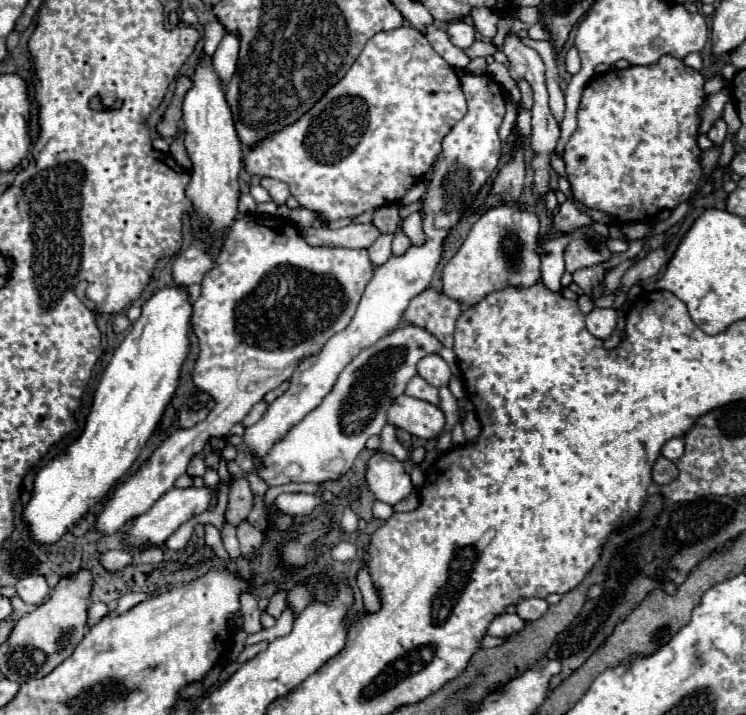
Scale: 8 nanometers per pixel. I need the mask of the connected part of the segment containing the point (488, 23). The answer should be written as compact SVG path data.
M473 7L471 19L473 19L473 25L477 27L477 31L481 35L493 39L495 31L497 31L497 19L499 19L499 15L495 11L491 13L487 7Z

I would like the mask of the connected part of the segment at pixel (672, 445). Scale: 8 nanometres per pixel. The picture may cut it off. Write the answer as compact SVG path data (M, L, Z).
M669 439L665 445L663 445L663 449L661 449L661 455L663 457L667 457L667 459L671 459L671 461L677 461L681 455L683 455L683 451L685 451L685 443L683 443L683 439Z

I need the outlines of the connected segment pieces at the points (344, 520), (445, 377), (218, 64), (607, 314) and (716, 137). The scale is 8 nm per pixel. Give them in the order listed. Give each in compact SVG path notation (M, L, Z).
M345 507L343 517L341 517L341 529L347 533L353 533L357 529L357 525L359 525L359 517L349 507Z
M427 355L427 357L423 357L417 363L417 371L433 387L447 385L449 379L451 379L451 369L449 369L449 365L439 355Z
M225 33L223 41L219 43L215 55L213 55L213 71L217 73L219 81L227 87L235 67L237 67L237 53L239 53L239 39L231 33Z
M595 307L587 317L585 317L585 323L587 323L587 329L591 335L599 337L599 339L607 339L615 325L617 325L617 313L615 309L601 309L601 307Z
M717 119L713 123L713 127L707 131L707 135L715 145L721 145L725 141L725 137L727 137L727 123L723 119Z

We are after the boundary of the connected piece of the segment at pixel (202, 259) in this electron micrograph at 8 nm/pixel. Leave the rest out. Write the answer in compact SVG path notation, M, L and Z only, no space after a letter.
M193 243L173 261L173 281L177 285L201 285L203 275L211 269L213 263L215 257L207 255L207 249L203 249L201 243Z

